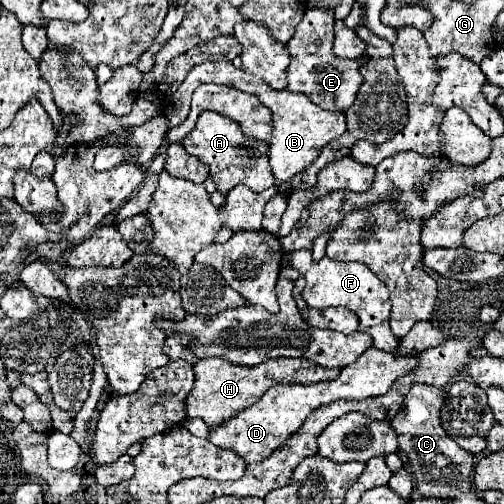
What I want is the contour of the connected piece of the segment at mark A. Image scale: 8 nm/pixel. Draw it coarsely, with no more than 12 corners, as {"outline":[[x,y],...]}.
{"outline":[[205,110],[181,144],[209,164],[219,192],[275,184],[269,146]]}

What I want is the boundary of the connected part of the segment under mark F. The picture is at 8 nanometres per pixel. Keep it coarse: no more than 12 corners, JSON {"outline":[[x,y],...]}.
{"outline":[[285,252],[307,286],[311,308],[345,306],[359,332],[385,352],[389,328],[389,290],[361,262],[311,260]]}

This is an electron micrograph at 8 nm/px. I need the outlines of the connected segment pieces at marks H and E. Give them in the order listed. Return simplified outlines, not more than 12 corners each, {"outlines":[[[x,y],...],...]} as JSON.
{"outlines":[[[295,358],[195,364],[187,416],[217,426],[275,384],[335,380]],[[309,8],[287,42],[287,90],[349,110],[359,62],[333,54],[333,10]]]}

